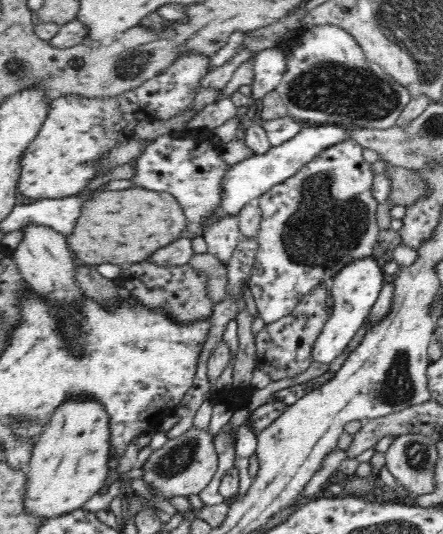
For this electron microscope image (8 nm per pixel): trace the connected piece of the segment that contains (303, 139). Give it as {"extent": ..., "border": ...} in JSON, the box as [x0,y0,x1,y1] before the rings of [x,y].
{"extent":[202,125,349,232],"border":[[[319,125],[308,129],[302,127],[300,133],[288,143],[273,146],[265,154],[254,153],[252,157],[230,166],[220,183],[220,203],[216,209],[210,211],[210,215],[202,223],[204,232],[220,218],[238,215],[247,203],[254,202],[266,191],[270,191],[273,185],[282,184],[286,178],[292,177],[303,165],[306,165],[306,162],[318,155],[320,151],[324,151],[326,147],[345,140],[349,140],[349,135],[338,125]]]}

